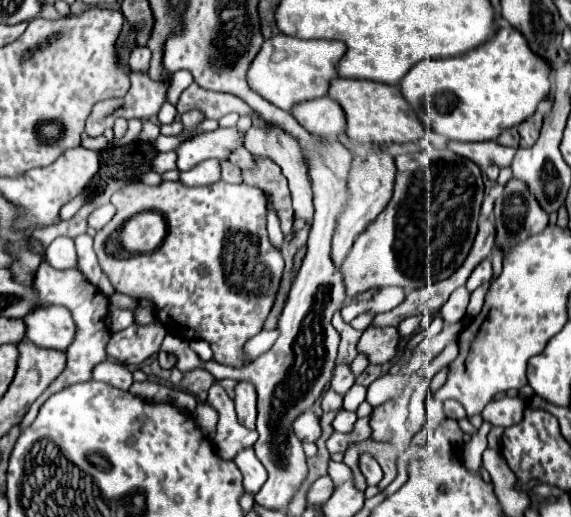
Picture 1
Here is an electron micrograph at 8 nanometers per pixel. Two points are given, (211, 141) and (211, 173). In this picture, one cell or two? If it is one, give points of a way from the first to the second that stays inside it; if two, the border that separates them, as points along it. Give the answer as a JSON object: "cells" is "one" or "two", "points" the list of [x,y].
{"cells":"two","points":[[181,173],[191,170],[204,160],[216,159],[221,161]]}

